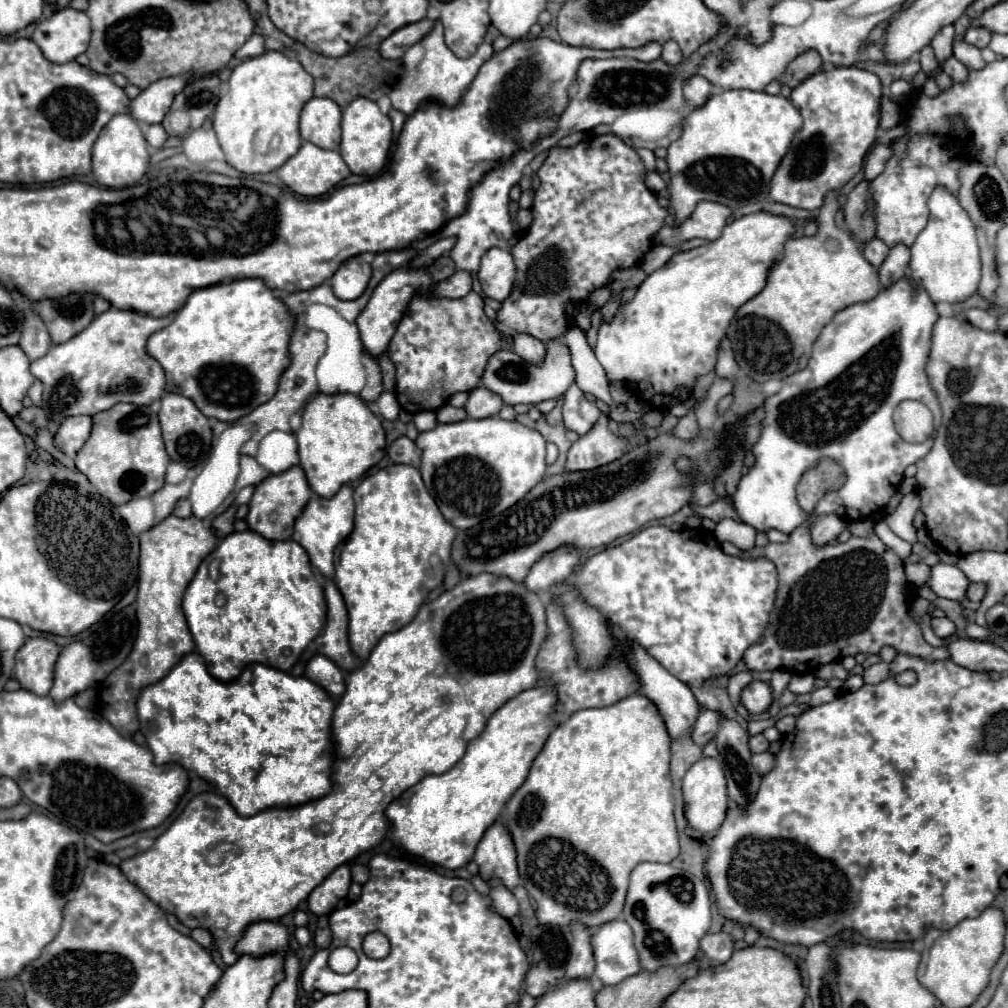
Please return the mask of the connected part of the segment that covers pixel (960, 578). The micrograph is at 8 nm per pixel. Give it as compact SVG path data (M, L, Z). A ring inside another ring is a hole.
M937 563L931 569L931 579L929 579L929 587L935 591L935 595L939 597L947 597L947 599L957 599L963 601L967 587L969 587L969 579L967 575L955 567L955 565L947 565L947 563Z

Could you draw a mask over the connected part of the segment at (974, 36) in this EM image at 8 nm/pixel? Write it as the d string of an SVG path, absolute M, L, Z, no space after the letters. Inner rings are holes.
M969 27L967 33L965 33L965 41L979 47L979 49L987 47L989 39L991 39L991 33L987 29L983 29L983 27Z

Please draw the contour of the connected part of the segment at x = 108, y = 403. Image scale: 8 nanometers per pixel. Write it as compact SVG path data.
M107 309L91 325L61 345L51 345L45 357L31 363L31 373L43 381L43 411L55 423L71 415L95 415L125 401L151 405L165 393L165 371L147 353L147 339L173 319L141 315L137 311Z

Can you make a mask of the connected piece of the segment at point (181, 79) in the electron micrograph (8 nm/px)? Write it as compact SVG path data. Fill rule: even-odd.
M177 75L177 77L167 77L151 83L135 99L131 99L129 115L143 123L161 123L175 95L183 91L189 79L191 79L189 75Z

